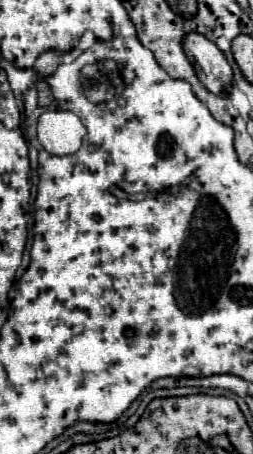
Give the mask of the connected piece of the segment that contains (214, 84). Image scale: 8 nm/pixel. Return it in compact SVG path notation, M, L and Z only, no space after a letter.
M189 33L183 39L183 49L189 63L195 67L199 81L215 95L223 95L233 85L233 69L221 49L199 33Z

